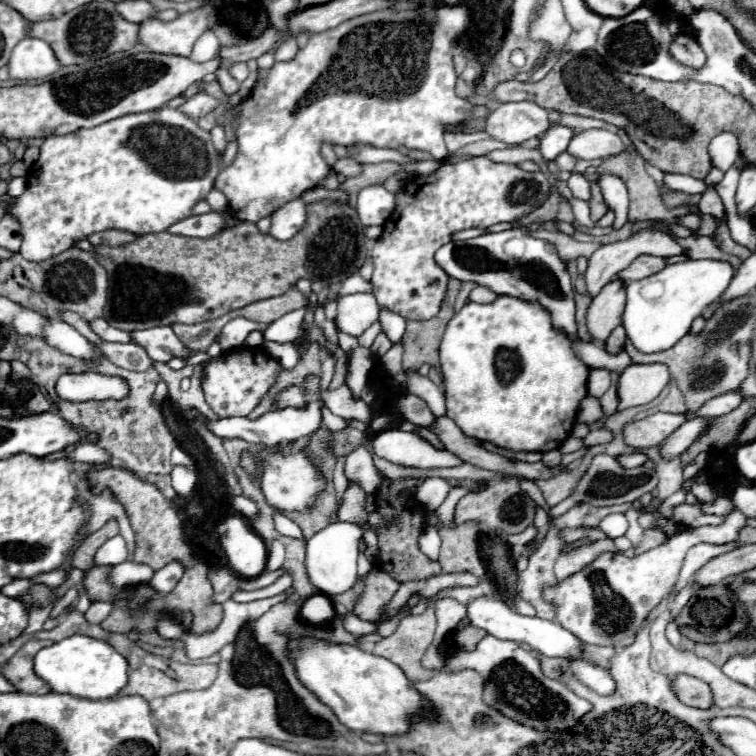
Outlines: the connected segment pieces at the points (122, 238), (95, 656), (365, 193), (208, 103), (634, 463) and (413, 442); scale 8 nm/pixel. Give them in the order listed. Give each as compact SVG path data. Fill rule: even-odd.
M109 229L109 231L101 231L101 233L93 233L89 235L89 241L93 245L107 245L107 247L121 247L127 243L133 243L137 237L133 233L127 231L117 231L117 229Z
M71 635L35 655L35 673L45 679L53 691L85 699L109 699L129 683L129 663L109 643L87 635Z
M383 185L365 187L357 197L357 213L363 225L383 225L395 209L395 195Z
M197 93L193 97L187 99L187 103L183 103L179 109L195 119L215 111L215 107L219 107L219 99L215 99L213 95L207 95L207 93Z
M635 451L635 453L631 453L631 455L621 455L621 457L617 457L617 461L619 461L623 467L639 467L639 465L643 465L645 461L649 461L649 457L647 457L645 453L641 453L641 451Z
M389 427L381 433L373 433L369 437L369 445L377 457L401 467L435 469L463 465L463 459L459 459L455 453L447 449L437 449L423 437L401 431L399 427Z

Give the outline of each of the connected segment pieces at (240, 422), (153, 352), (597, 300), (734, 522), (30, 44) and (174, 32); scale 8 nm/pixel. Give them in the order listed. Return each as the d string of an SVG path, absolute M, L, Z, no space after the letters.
M309 403L307 407L275 409L261 415L257 421L251 421L247 417L229 417L229 419L217 419L215 423L209 423L209 429L219 437L225 437L225 439L241 437L249 443L261 443L261 445L279 445L279 443L311 437L321 427L323 427L323 419L319 415L319 403Z
M159 325L159 327L151 327L151 329L143 329L143 331L135 331L131 333L133 341L141 347L145 347L147 355L153 361L159 363L167 363L171 357L179 357L179 359L187 359L191 357L191 349L173 333L173 329L169 325Z
M623 281L607 283L599 295L593 297L587 309L587 329L597 343L605 343L609 333L621 323L625 309Z
M733 509L721 525L703 525L685 529L671 537L665 545L649 549L641 555L627 557L623 553L603 553L585 569L559 581L557 585L543 589L543 599L553 603L555 619L561 627L575 633L587 645L603 647L629 647L635 641L637 631L651 617L651 611L673 591L683 557L689 547L699 541L729 543L739 539L739 531L745 527L745 515Z
M25 37L15 45L7 67L11 79L37 81L51 77L61 65L45 41Z
M203 3L199 11L183 13L173 21L161 21L161 19L147 19L147 23L139 23L139 43L143 43L153 53L167 53L167 55L183 55L189 57L193 43L197 37L209 29L213 23L217 23L217 13L209 3Z

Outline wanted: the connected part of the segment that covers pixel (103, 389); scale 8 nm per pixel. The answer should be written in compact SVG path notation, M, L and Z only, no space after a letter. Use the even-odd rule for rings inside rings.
M99 373L63 375L57 381L57 395L69 401L91 401L91 399L123 399L127 395L127 383L119 377L107 377Z

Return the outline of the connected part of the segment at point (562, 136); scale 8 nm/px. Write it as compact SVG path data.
M553 123L543 135L541 135L541 145L539 151L543 155L545 161L553 161L559 153L563 153L569 145L569 141L573 139L575 131L567 125L561 123Z

